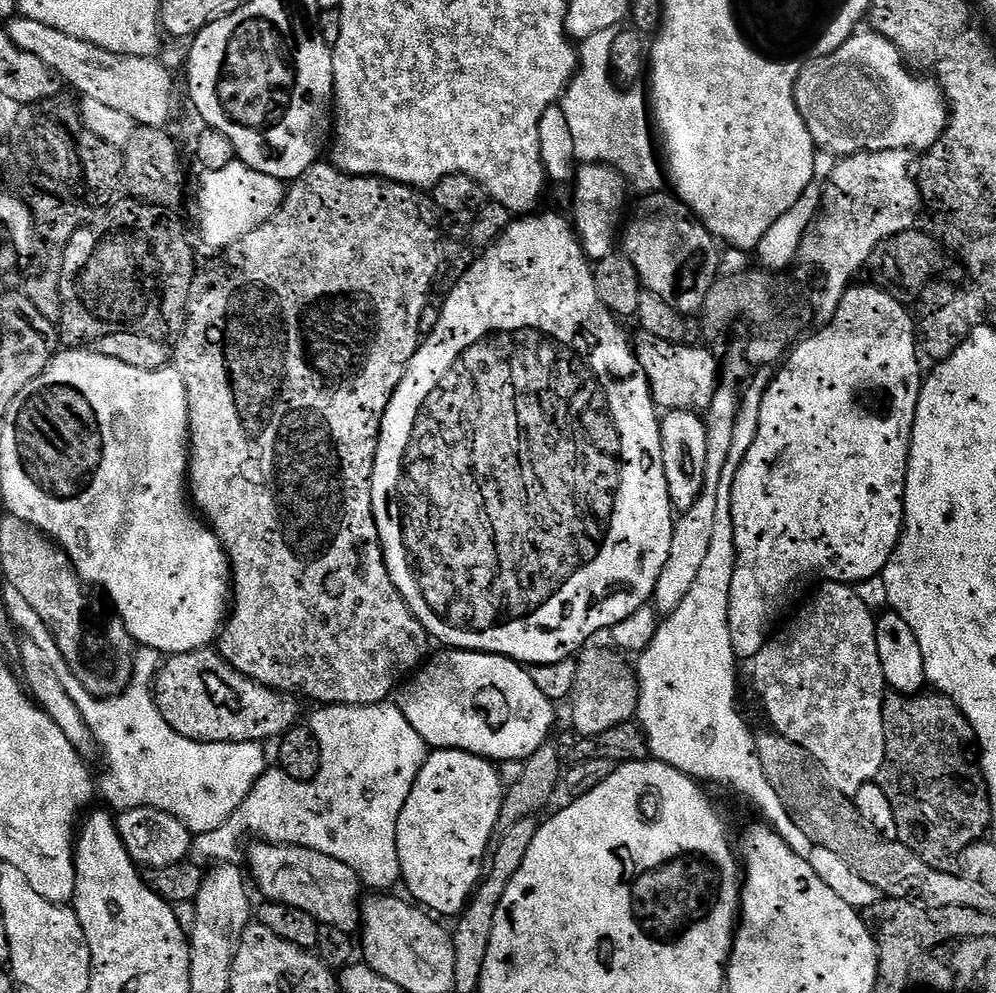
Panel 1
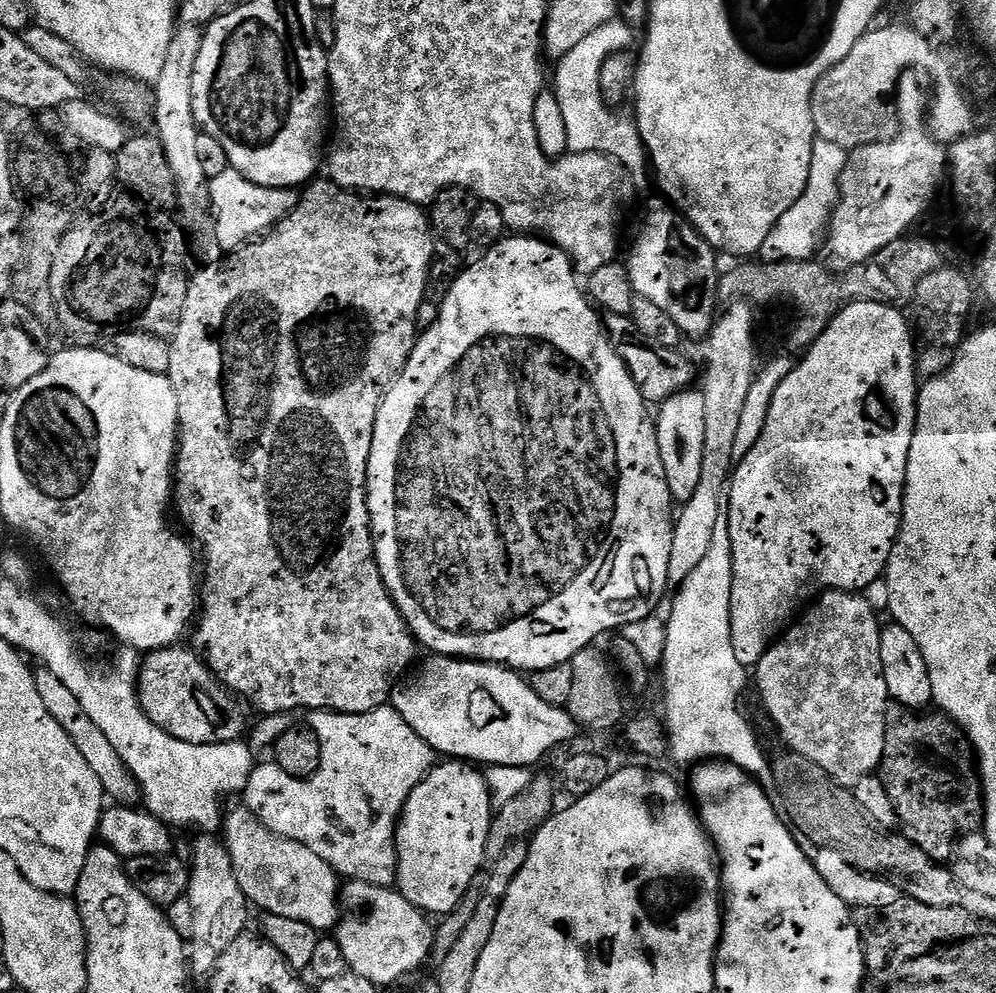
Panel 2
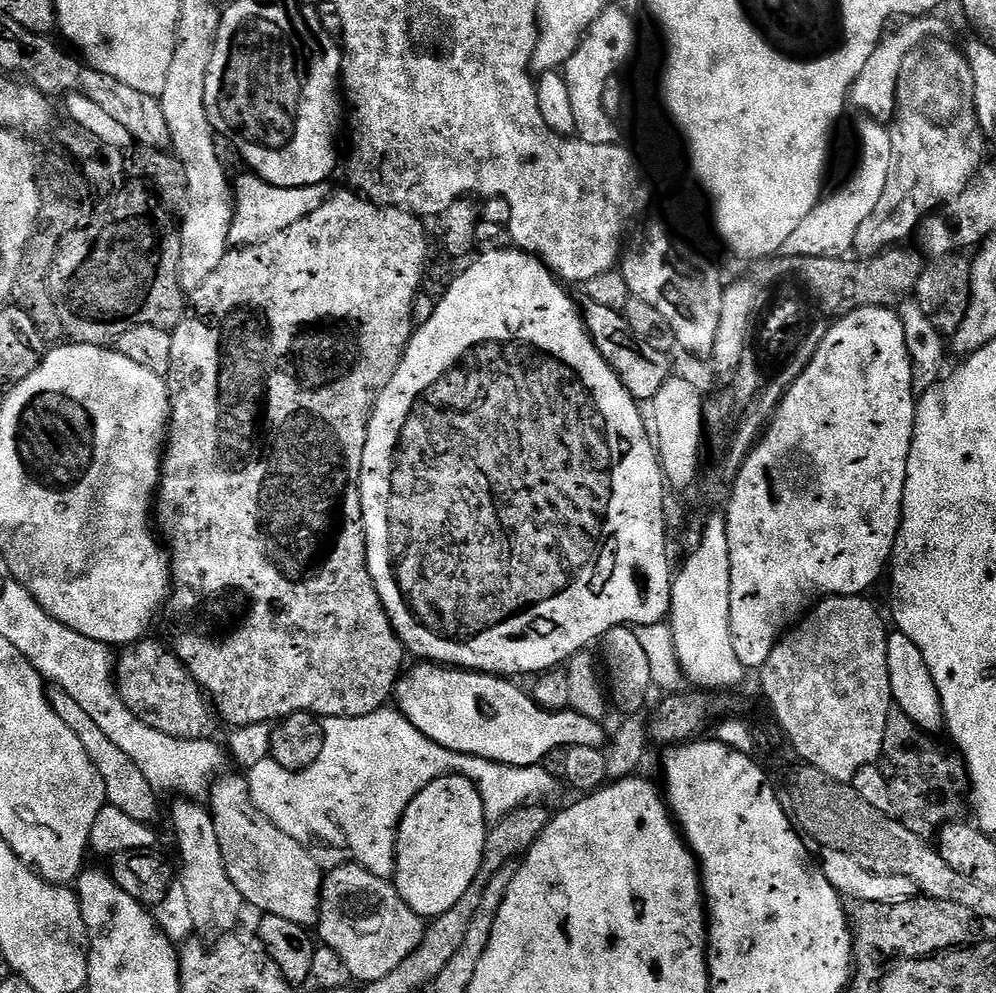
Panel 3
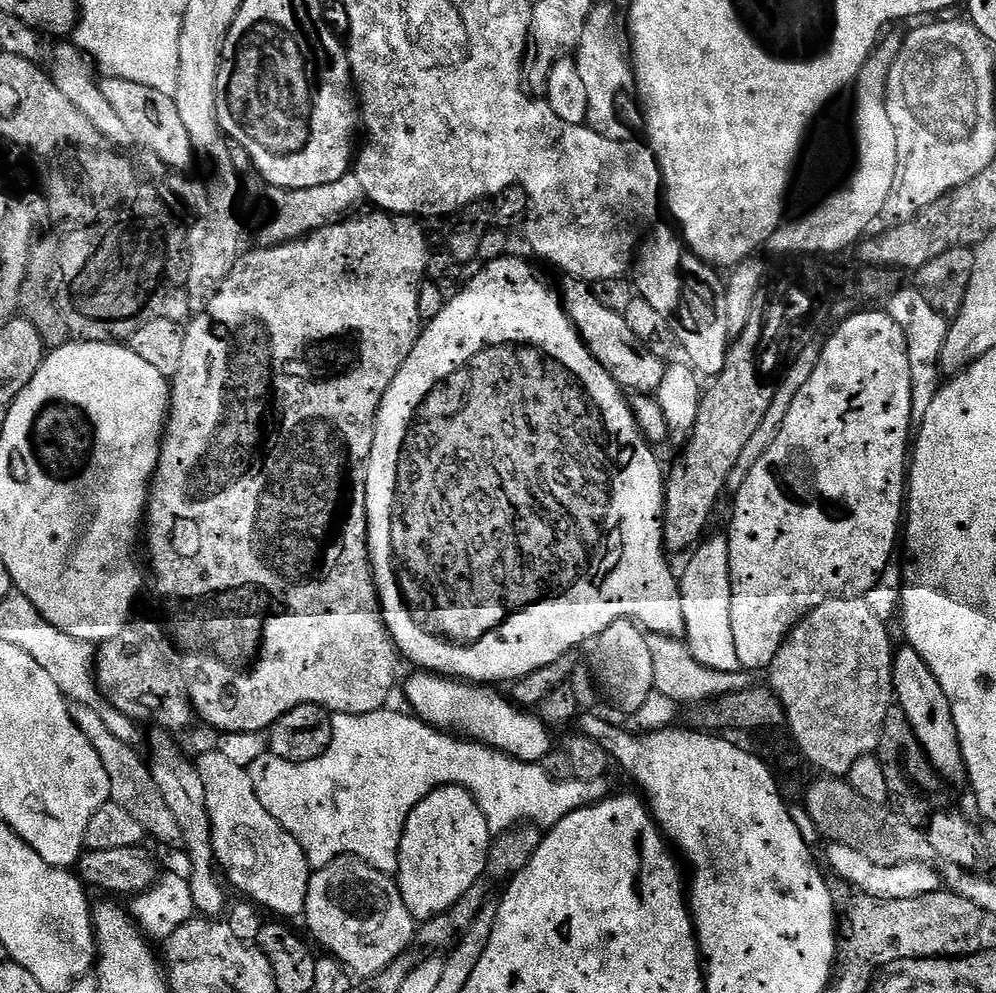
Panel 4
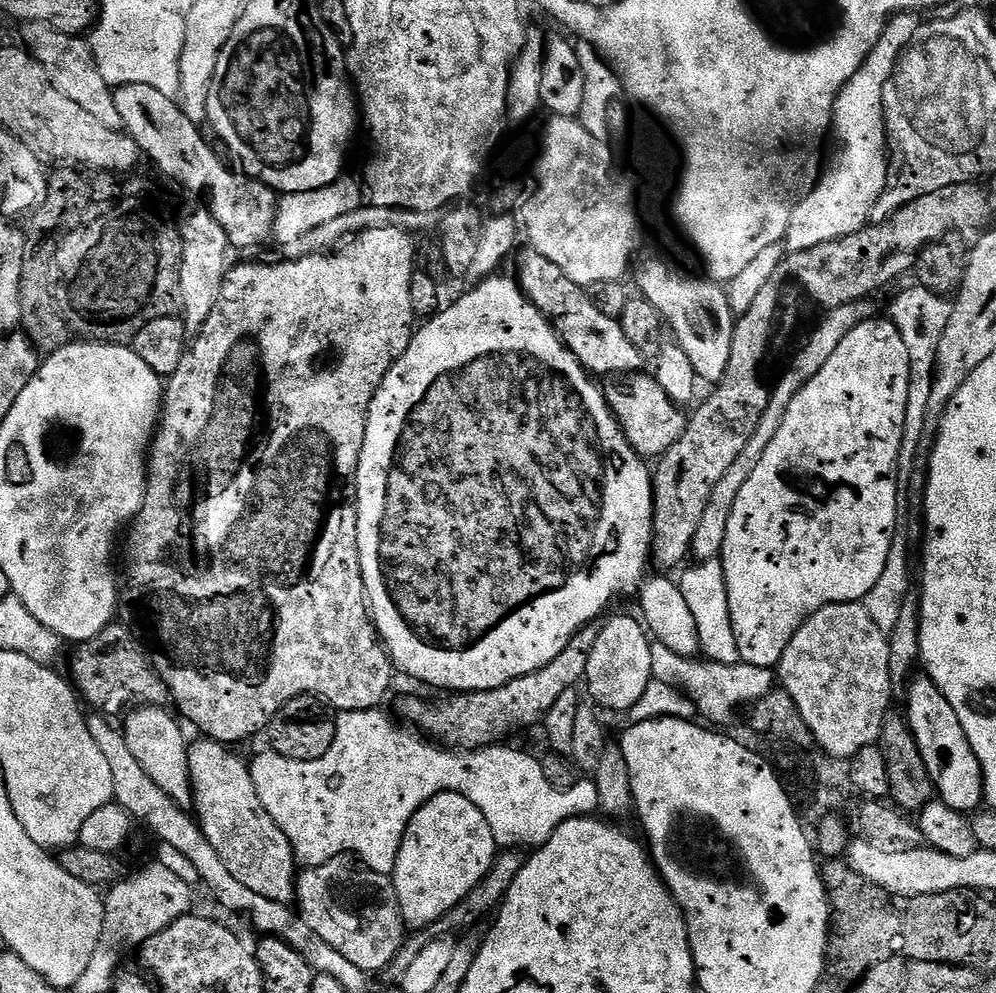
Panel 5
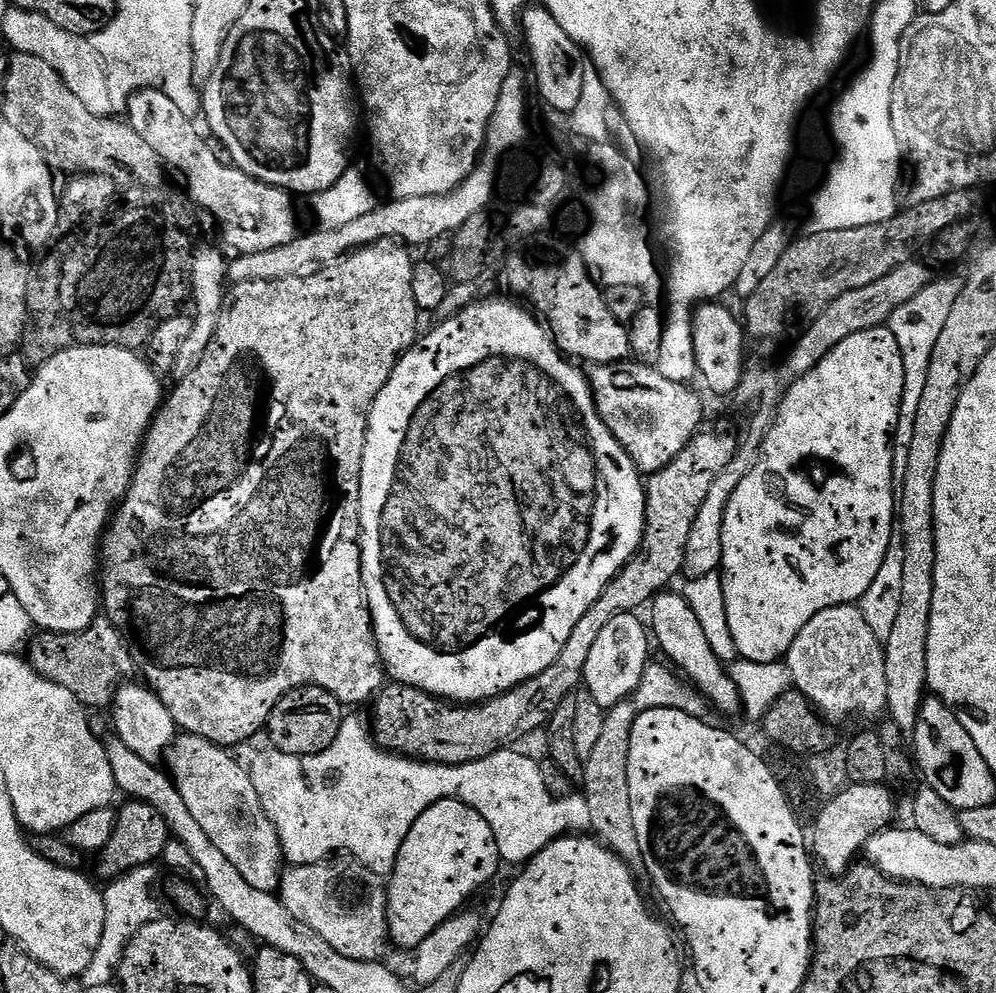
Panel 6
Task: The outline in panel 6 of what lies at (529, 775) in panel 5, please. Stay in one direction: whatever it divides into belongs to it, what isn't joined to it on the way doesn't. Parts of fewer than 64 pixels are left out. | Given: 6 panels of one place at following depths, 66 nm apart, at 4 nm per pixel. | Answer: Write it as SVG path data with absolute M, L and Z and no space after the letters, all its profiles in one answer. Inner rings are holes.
M348 714L342 722L342 730L338 730L338 738L334 738L332 745L322 754L287 756L275 750L267 751L258 753L250 763L252 781L270 822L274 822L274 830L278 830L285 861L292 866L317 864L333 854L347 854L356 857L374 874L391 877L396 868L398 850L402 850L410 826L414 826L414 822L418 822L418 818L422 818L422 814L439 800L461 800L466 806L478 810L478 814L490 822L490 830L494 830L500 858L505 865L523 866L560 837L587 833L592 826L590 802L583 794L555 800L546 790L539 763L512 748L503 748L478 762L458 766L427 764L425 760L410 760L395 752L385 752L373 740L369 721Z

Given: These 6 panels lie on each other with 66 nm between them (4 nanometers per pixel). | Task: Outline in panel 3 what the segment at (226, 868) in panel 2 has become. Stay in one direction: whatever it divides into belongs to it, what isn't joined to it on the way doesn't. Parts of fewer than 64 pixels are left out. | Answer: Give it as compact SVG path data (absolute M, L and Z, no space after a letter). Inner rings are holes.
M192 798L173 800L176 801L172 804L172 832L176 835L176 848L180 851L178 883L190 898L196 932L201 937L212 936L211 938L235 933L236 923L246 911L246 905L242 894L238 894L238 886L234 886L234 882L230 882L230 874L226 874L226 862L222 858L211 811Z

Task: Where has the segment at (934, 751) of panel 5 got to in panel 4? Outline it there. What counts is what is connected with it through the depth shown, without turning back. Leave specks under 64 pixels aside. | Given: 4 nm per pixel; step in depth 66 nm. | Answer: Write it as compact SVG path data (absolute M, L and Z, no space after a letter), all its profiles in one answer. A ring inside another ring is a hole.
M907 646L897 647L892 661L892 690L895 703L906 714L922 750L930 758L937 774L949 785L964 784L966 769L964 755L960 749L958 730L954 726L954 710L950 710L950 698L942 686L938 686L938 678L922 662L922 654Z

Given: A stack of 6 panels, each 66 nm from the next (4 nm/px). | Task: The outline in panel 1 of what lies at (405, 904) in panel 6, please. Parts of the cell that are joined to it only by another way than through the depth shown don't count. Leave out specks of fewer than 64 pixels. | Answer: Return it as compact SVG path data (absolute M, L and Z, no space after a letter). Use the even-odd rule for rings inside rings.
M453 748L429 751L428 761L410 790L410 798L406 798L406 806L402 806L402 814L398 814L400 878L403 887L408 887L407 895L419 907L440 918L459 917L467 908L486 868L486 857L494 840L492 832L497 831L505 791L506 785L493 761Z

